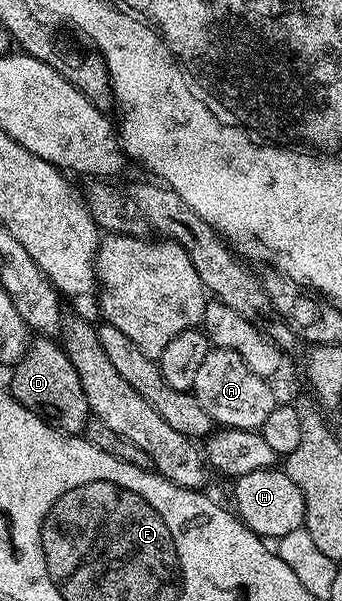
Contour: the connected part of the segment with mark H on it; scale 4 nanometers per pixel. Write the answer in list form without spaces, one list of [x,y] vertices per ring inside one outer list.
[[[277,466],[257,467],[252,473],[237,476],[233,483],[233,510],[252,533],[262,536],[267,541],[277,541],[304,526],[304,493],[300,493],[300,485],[296,485],[296,481],[292,481],[292,477],[288,477],[285,470]]]

